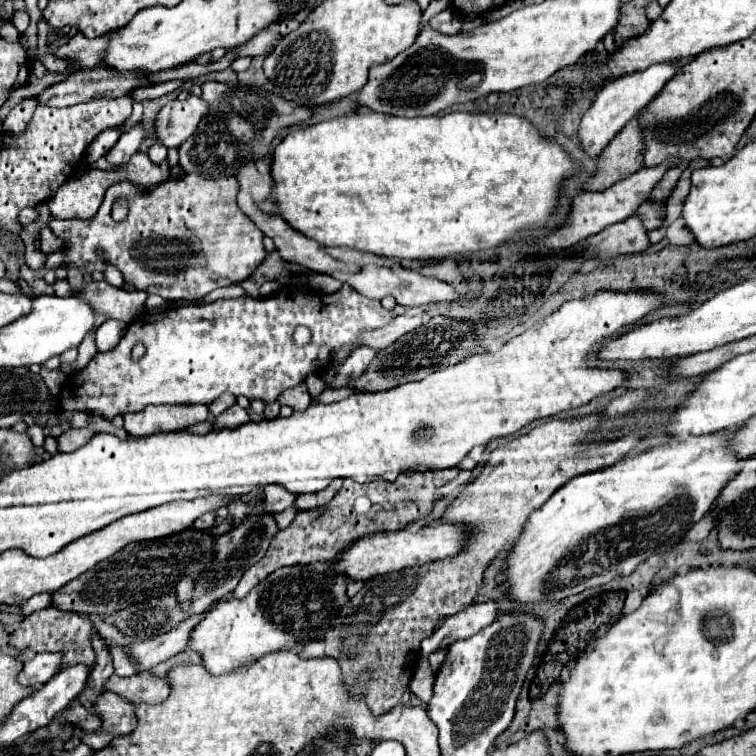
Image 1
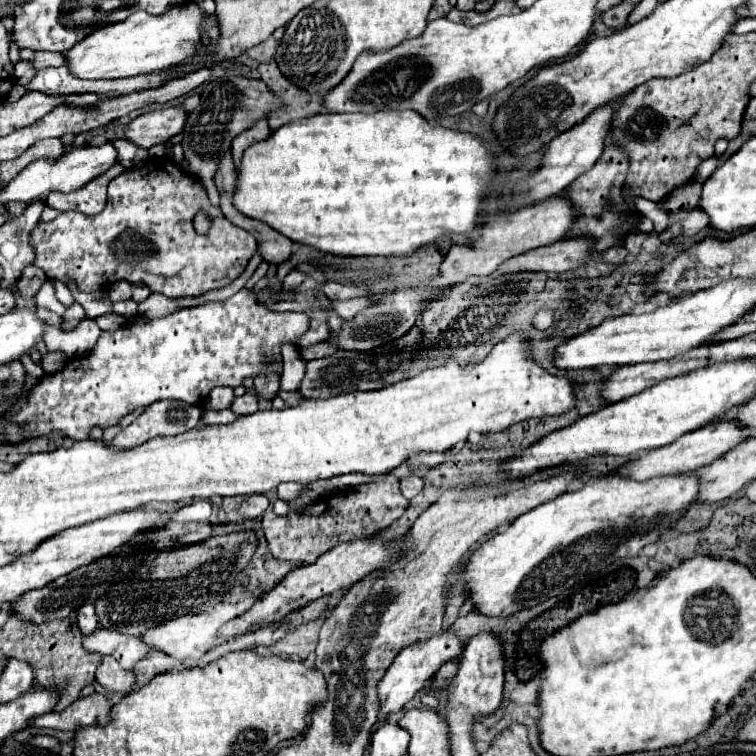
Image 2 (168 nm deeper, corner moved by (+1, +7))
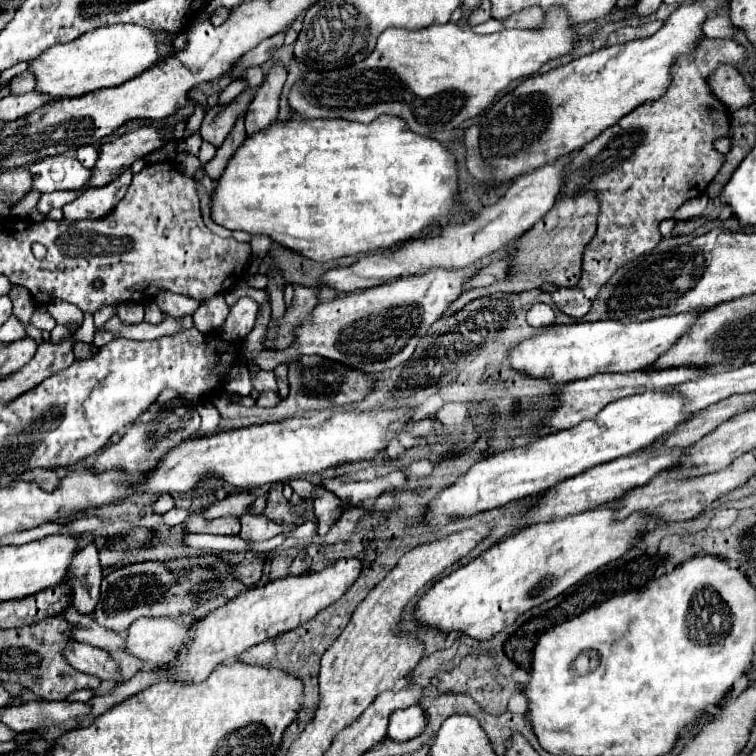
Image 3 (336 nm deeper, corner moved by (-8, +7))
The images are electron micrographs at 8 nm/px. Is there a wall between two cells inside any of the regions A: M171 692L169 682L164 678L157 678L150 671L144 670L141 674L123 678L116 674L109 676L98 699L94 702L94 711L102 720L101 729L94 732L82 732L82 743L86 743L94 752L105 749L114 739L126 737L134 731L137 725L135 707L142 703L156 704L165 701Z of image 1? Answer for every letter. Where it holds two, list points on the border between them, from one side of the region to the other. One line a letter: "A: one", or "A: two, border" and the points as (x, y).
A: two, border (104, 690), (108, 689), (118, 692), (135, 706)

